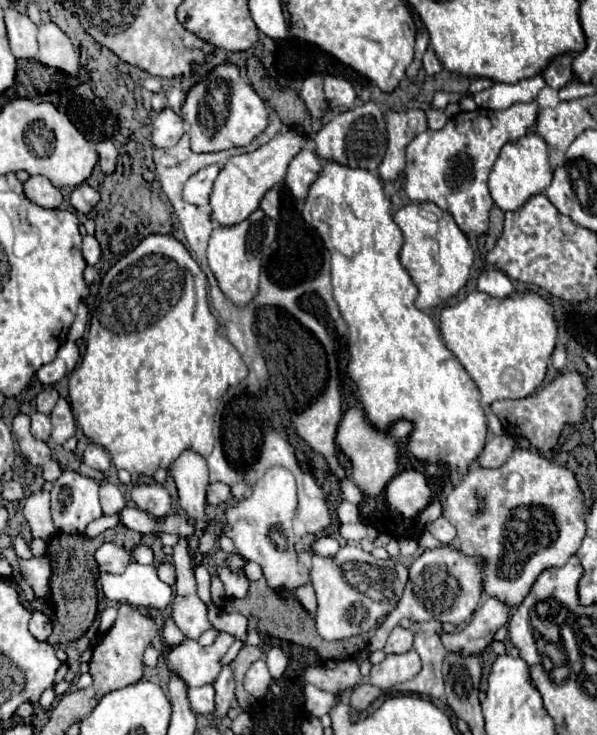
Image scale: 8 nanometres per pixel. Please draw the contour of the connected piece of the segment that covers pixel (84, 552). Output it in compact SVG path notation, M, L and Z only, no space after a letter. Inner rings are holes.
M116 529L106 531L98 537L82 537L82 535L56 535L48 545L48 555L52 559L52 579L50 579L50 601L56 611L54 633L48 637L50 645L70 643L80 639L96 617L96 579L98 565L94 559L96 549L105 542L112 542L109 537L116 537Z

